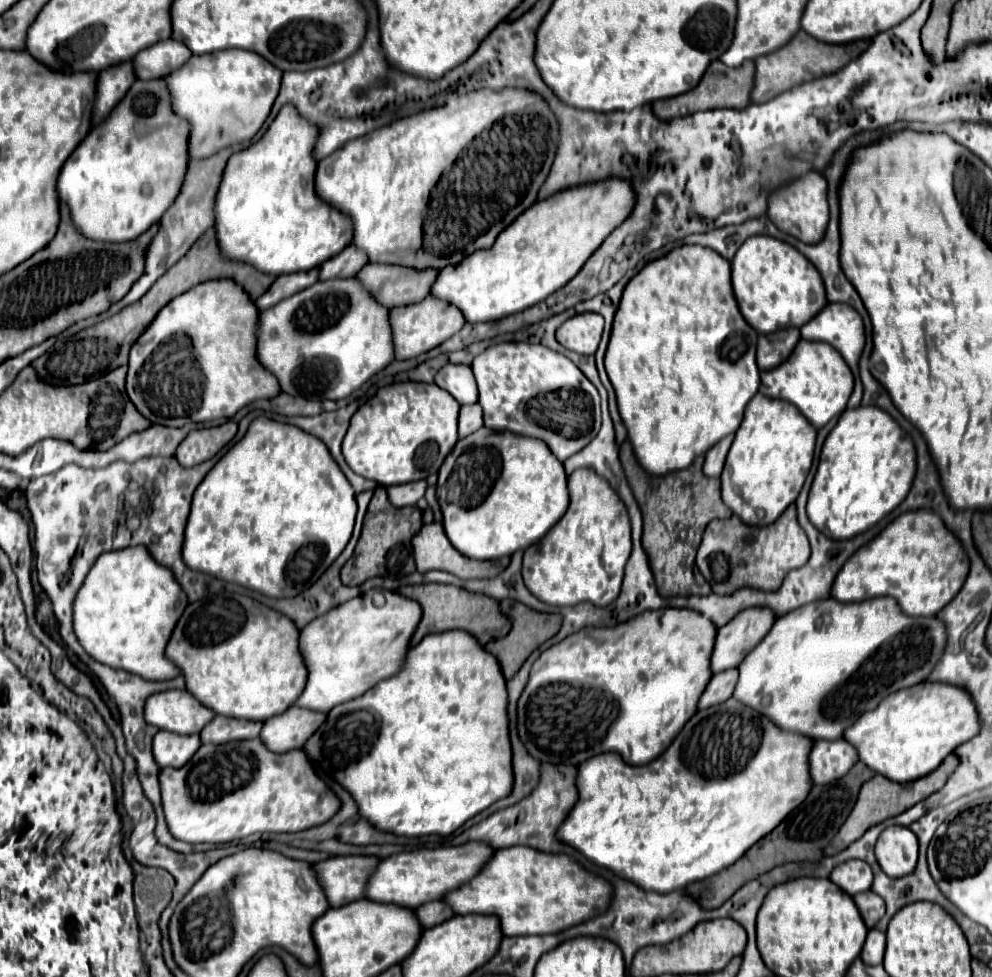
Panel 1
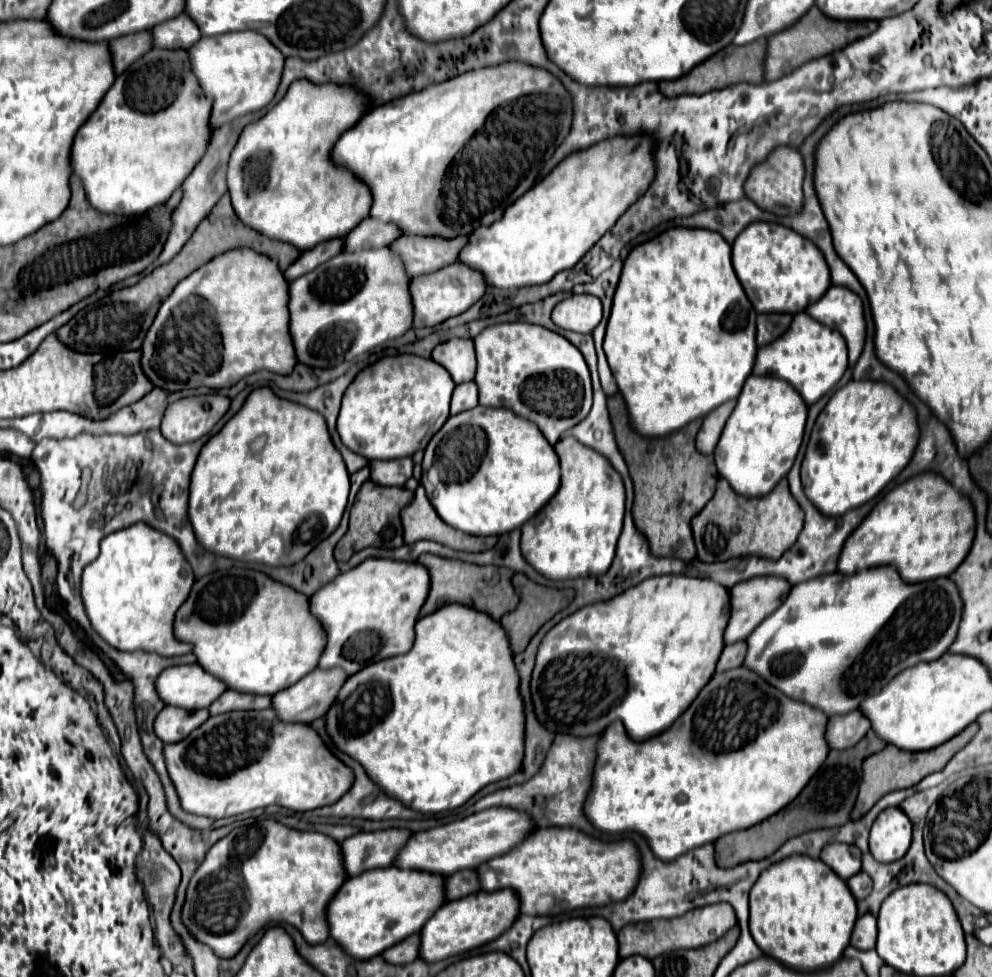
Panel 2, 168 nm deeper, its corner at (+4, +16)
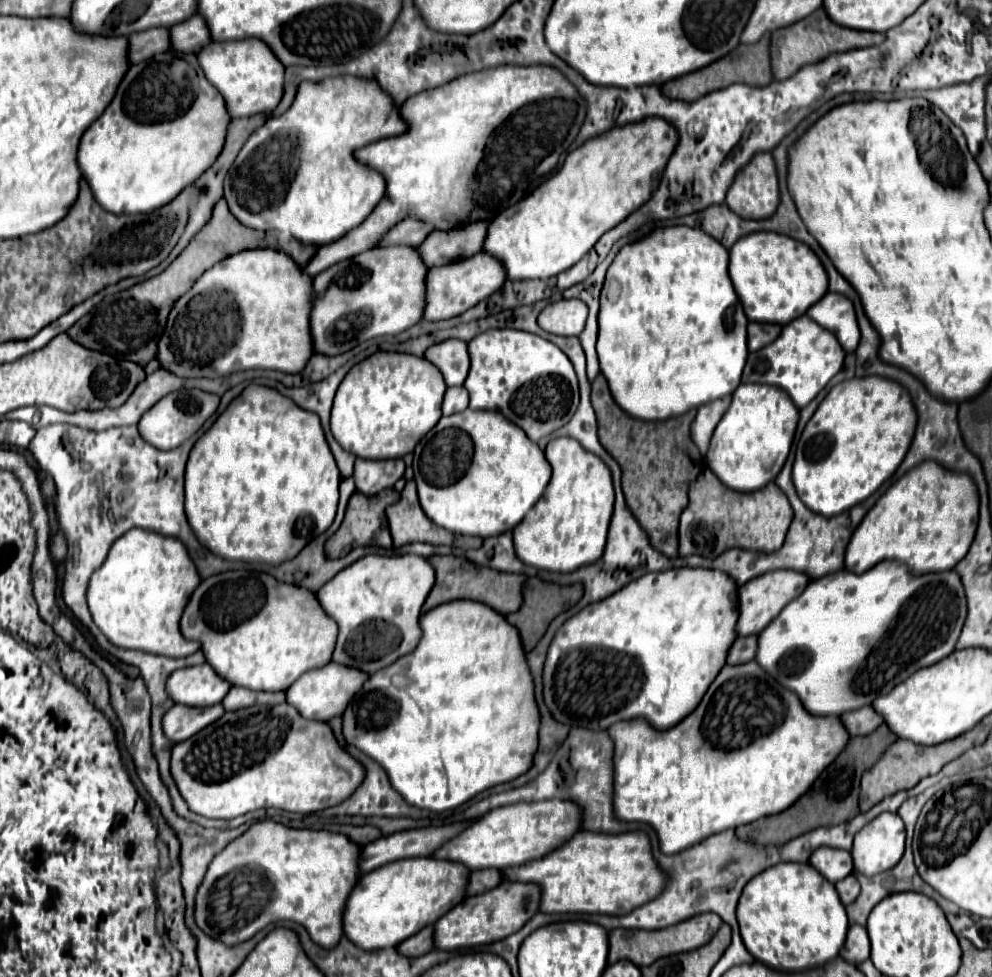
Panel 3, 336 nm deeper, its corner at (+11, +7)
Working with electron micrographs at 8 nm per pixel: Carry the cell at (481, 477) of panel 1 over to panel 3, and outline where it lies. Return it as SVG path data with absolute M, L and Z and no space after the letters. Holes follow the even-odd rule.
M465 409L463 413L441 417L435 429L431 429L427 437L423 437L419 447L419 451L417 447L413 451L413 471L423 511L439 527L451 529L453 533L461 535L493 537L511 531L539 501L551 479L551 465L547 463L543 451L527 439L523 429L511 425L511 421L495 411Z

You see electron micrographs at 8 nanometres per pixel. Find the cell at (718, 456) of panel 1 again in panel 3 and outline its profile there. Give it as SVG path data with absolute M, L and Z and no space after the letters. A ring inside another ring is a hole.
M731 395L727 397L721 397L719 401L711 401L707 405L701 405L697 409L697 417L695 421L691 423L691 439L695 441L695 445L699 447L699 453L705 455L707 449L709 449L709 441L711 441L711 435L719 423L719 419L723 417L723 413L727 411L731 403Z

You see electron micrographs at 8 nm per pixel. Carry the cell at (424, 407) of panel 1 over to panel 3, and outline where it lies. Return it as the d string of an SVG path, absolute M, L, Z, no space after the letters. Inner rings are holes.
M377 351L353 365L345 375L331 409L331 433L337 443L363 459L395 459L411 453L415 445L441 419L445 381L425 357L411 353Z

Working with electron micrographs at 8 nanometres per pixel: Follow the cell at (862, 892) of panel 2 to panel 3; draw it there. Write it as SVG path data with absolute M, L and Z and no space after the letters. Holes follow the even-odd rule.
M855 875L845 877L843 881L835 883L835 887L837 887L837 893L839 893L839 897L841 897L843 905L853 903L853 901L857 899L857 895L859 895L859 881L857 881L857 877L855 877Z

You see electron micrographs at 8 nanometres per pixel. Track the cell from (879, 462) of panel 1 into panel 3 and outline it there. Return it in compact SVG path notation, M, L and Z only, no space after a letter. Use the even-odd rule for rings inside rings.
M853 377L837 383L827 397L817 407L815 415L809 419L797 443L795 463L793 463L793 483L799 499L815 513L833 517L835 513L847 511L857 503L865 501L879 485L889 479L899 463L903 461L913 433L917 427L917 411L911 401L909 391L897 381L885 377Z

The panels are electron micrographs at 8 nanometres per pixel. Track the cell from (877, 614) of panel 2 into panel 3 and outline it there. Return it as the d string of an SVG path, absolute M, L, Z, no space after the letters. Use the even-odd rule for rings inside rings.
M883 561L883 565L875 565L875 569L861 575L841 569L839 573L819 577L819 581L811 581L807 589L761 631L755 659L773 679L795 691L809 713L841 715L871 705L917 669L947 657L955 649L965 617L967 597L953 569L927 573L923 577L911 577L911 573L907 573L903 565L895 565L895 561Z

